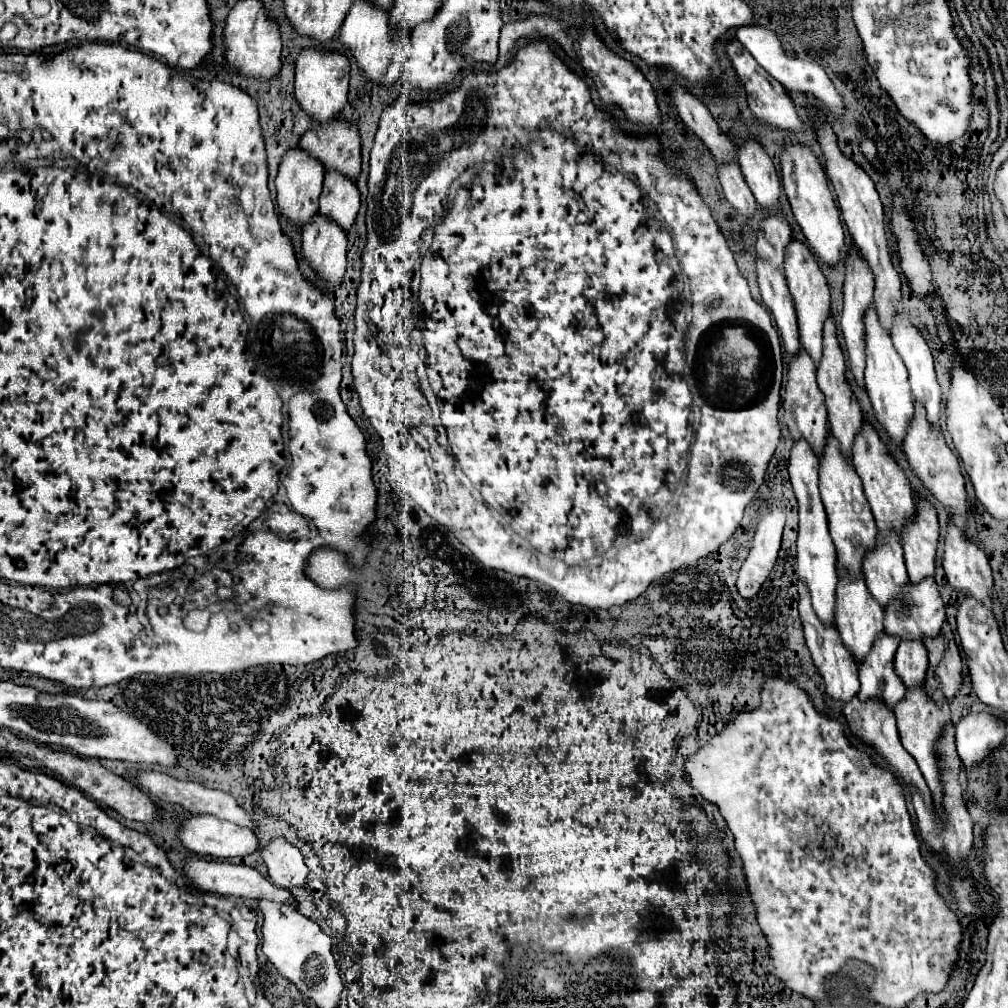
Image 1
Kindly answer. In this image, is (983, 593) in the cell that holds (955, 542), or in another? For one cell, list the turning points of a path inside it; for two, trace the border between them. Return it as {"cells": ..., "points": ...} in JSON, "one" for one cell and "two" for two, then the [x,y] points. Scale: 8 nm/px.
{"cells":"one","points":[[966,578]]}

